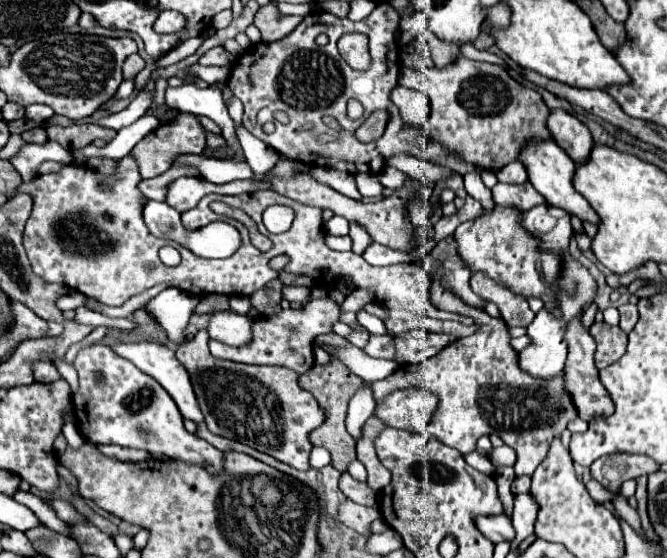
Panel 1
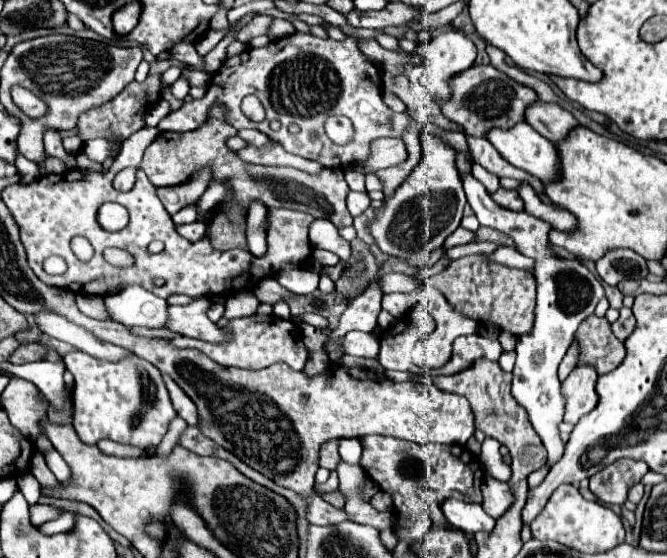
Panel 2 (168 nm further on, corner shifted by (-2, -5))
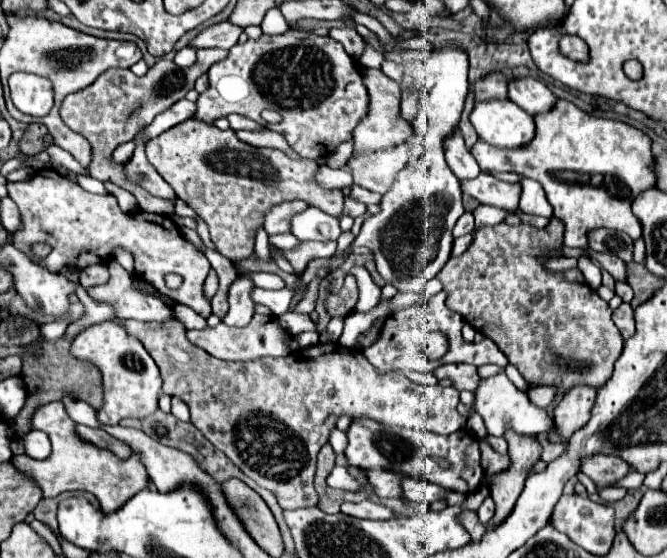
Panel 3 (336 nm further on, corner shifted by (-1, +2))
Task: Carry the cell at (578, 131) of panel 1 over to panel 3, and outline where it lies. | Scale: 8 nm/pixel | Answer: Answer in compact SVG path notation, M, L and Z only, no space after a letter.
M516 75L508 81L508 99L512 99L530 115L548 111L556 101L552 91L542 81L534 77L516 77Z

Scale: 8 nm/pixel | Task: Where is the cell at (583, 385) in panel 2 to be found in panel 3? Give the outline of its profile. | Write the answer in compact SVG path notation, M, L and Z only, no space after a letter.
M574 387L564 395L564 399L554 411L554 421L558 423L558 429L566 439L570 439L574 431L588 423L594 399L596 391L592 387Z

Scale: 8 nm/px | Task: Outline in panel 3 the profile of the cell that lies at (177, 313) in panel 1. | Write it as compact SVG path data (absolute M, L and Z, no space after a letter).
M80 283L76 287L76 295L84 303L84 307L86 307L86 317L82 321L78 321L78 323L72 323L68 327L68 331L66 331L68 335L76 335L78 331L82 331L88 325L96 325L96 323L102 323L102 321L114 317L114 309L108 303L96 303L94 299L90 299L88 293L86 293L86 289Z

